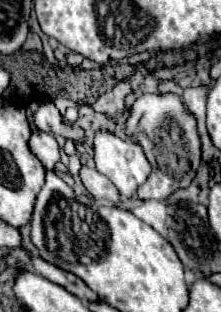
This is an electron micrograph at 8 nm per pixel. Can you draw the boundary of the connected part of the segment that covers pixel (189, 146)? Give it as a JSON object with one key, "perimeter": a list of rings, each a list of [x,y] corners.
{"perimeter":[[[163,93],[163,95],[141,95],[131,107],[127,119],[127,135],[133,141],[139,141],[143,147],[153,171],[149,179],[137,189],[139,199],[167,199],[179,187],[187,187],[201,163],[201,143],[195,129],[195,119],[185,111],[181,97]]]}

